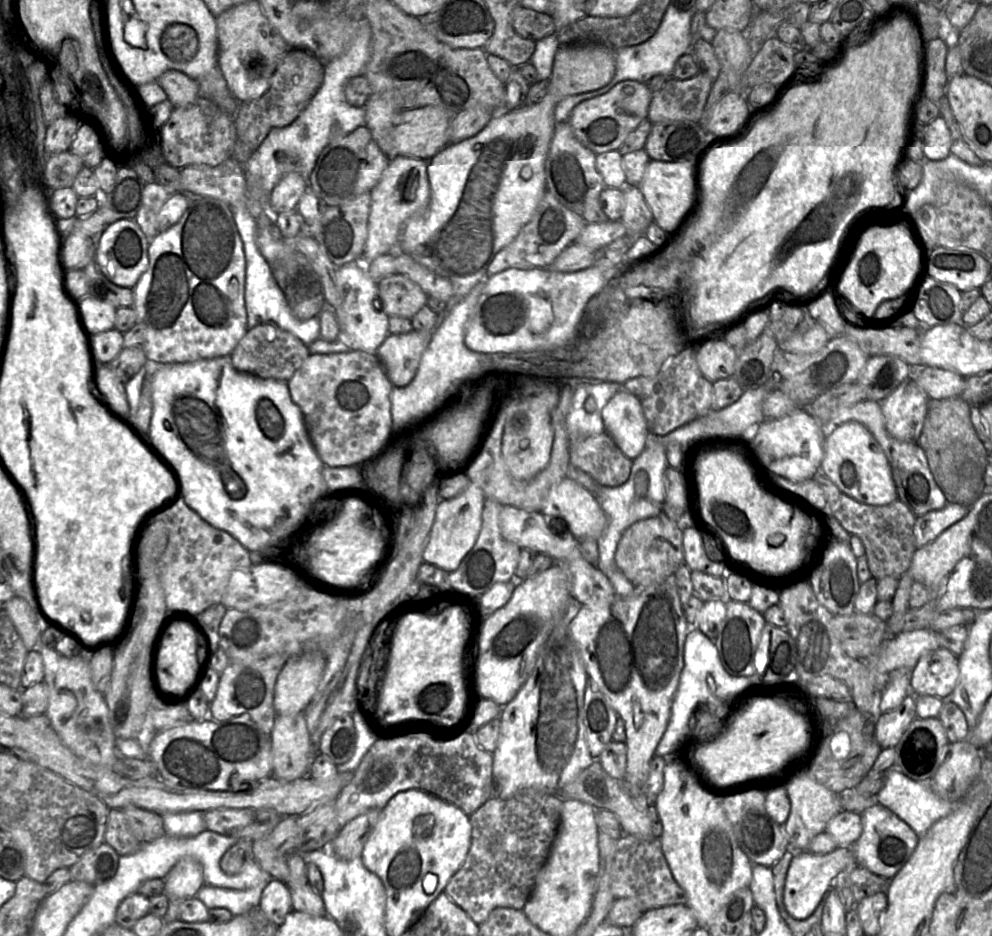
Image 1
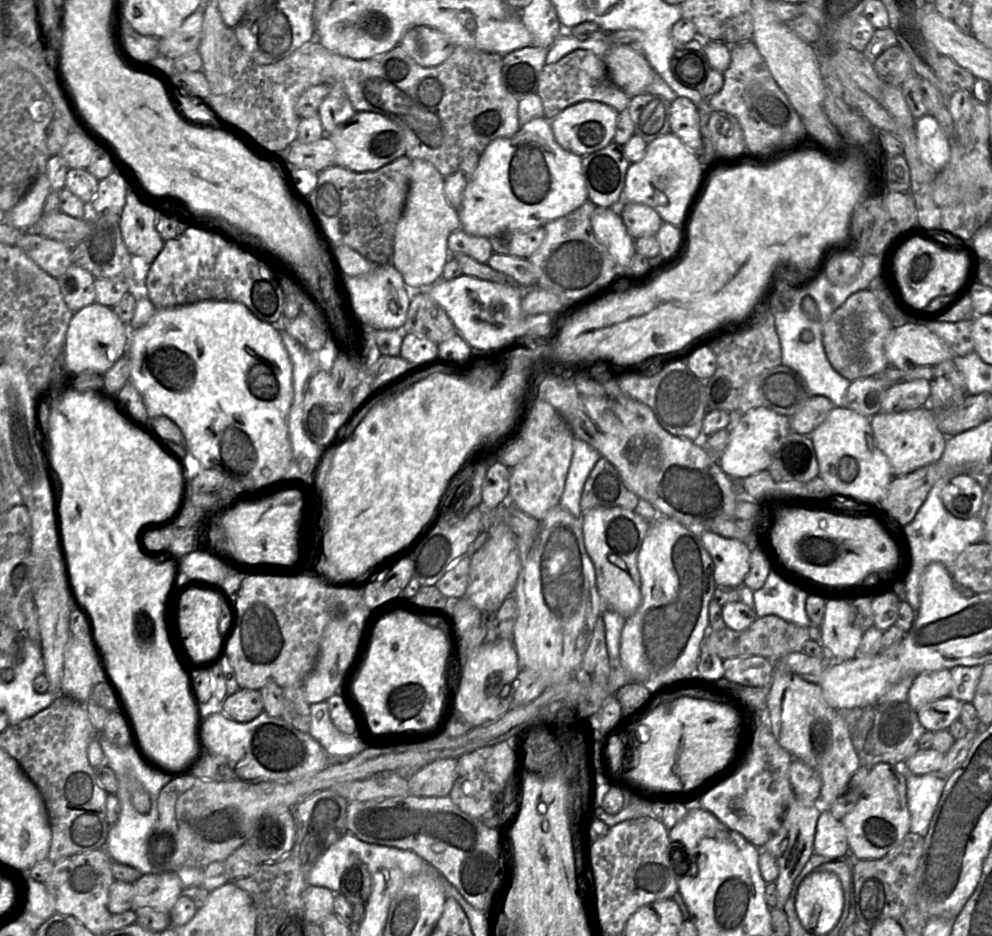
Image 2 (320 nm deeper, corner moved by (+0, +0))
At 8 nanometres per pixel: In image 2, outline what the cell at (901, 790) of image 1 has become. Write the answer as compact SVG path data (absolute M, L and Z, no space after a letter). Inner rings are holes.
M905 770L904 777L910 832L924 838L947 777L940 773L916 775Z

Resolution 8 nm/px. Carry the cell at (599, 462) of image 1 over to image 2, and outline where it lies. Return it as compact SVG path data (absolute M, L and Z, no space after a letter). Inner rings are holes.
M602 457L585 481L580 508L584 515L594 508L621 508L633 511L639 498L623 483L617 469Z

